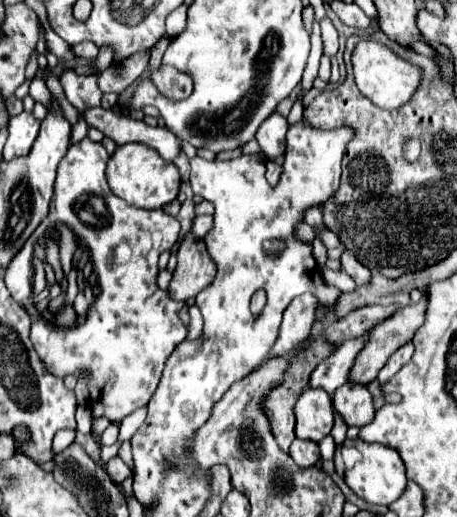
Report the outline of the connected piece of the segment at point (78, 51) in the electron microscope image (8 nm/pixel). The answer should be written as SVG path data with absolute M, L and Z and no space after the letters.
M86 41L73 46L73 52L79 58L91 60L97 57L99 48L93 42Z

